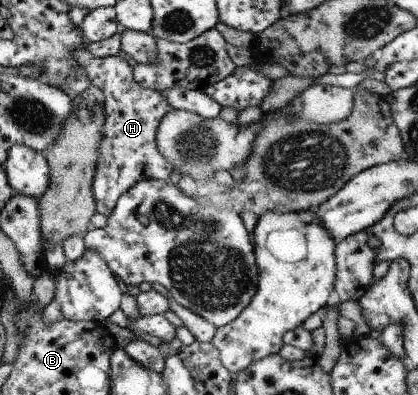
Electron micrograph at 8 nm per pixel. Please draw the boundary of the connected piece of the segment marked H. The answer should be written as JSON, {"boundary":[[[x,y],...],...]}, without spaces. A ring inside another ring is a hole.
{"boundary":[[[85,46],[73,52],[73,58],[83,67],[92,85],[97,86],[104,95],[105,126],[103,138],[99,142],[99,160],[93,178],[92,192],[95,198],[96,213],[109,217],[117,200],[135,182],[154,175],[156,180],[172,180],[177,176],[167,158],[159,153],[156,134],[163,116],[173,110],[160,91],[142,88],[135,83],[133,67],[118,55],[95,58]]]}

